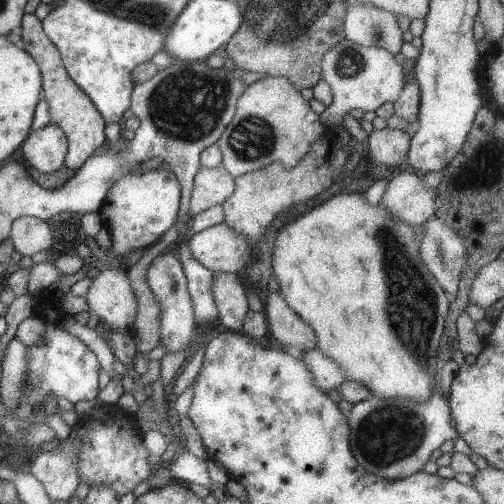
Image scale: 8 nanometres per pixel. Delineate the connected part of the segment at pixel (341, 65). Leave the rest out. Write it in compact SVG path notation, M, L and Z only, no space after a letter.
M344 39L332 46L323 58L323 79L333 92L332 104L321 114L323 123L338 124L352 108L375 111L384 103L396 100L404 90L402 64L384 48L365 47Z

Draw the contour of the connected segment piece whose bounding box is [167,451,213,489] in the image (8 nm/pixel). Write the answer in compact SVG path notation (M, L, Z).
M189 451L184 452L176 461L167 464L175 480L184 480L210 488L213 480L208 476L207 460L199 458Z

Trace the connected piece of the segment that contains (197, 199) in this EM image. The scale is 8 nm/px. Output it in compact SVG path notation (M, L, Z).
M222 165L203 167L196 173L195 189L190 197L188 218L194 218L211 206L222 205L235 189L235 177Z

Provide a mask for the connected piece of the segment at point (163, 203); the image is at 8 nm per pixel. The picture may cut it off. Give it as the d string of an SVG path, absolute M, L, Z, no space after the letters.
M136 164L128 174L114 182L99 210L100 220L111 236L112 255L119 256L123 262L136 250L146 249L158 241L176 222L182 205L182 183L174 172L159 167L141 173L140 168L141 164Z

